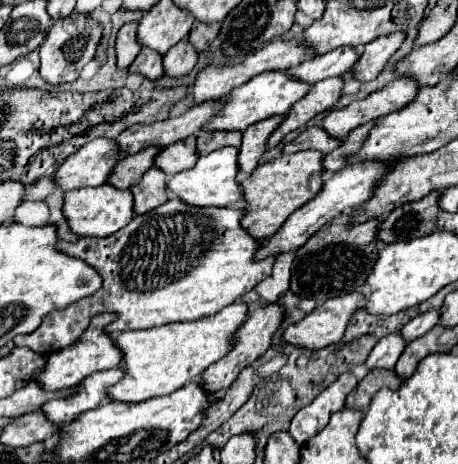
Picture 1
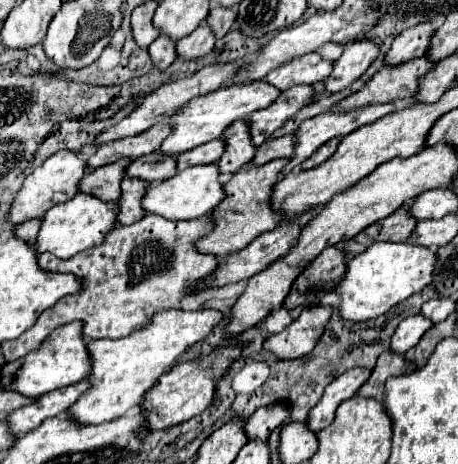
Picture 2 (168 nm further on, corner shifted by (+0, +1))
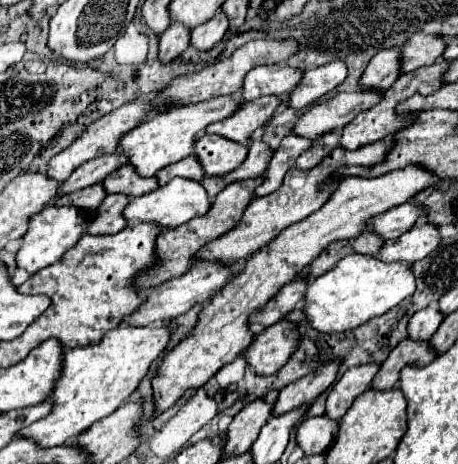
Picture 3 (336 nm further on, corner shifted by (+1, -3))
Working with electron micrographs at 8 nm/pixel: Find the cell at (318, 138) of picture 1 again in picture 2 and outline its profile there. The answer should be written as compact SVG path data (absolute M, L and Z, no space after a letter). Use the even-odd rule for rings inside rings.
M285 135L285 137L279 137L279 139L269 139L261 147L257 147L253 163L255 165L263 165L263 163L279 159L279 157L291 159L291 153L295 153L295 135Z

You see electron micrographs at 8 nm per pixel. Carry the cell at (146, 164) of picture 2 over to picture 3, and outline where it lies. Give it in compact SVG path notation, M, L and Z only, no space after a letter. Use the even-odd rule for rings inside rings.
M122 165L114 173L110 173L102 181L102 185L104 185L106 193L124 193L128 197L138 197L138 195L154 191L158 187L158 181L156 181L156 177L152 177L152 179L138 177L134 173L134 167Z

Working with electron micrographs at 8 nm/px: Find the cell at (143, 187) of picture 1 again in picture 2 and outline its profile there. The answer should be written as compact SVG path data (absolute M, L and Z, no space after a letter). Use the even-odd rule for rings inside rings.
M135 177L123 179L121 199L119 199L119 223L121 225L131 225L145 215L141 207L141 197L145 191L147 191L147 181L135 181Z

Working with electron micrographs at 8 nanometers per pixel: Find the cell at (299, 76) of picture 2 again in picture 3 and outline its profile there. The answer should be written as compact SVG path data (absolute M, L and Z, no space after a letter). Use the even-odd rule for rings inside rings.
M286 63L254 67L244 79L242 97L246 101L252 101L262 95L286 95L298 85L300 77L302 73L288 67Z

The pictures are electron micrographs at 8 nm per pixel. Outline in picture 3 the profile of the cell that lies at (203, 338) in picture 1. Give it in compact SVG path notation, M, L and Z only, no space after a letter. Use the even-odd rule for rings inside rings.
M164 323L152 327L128 327L120 325L98 341L98 345L86 345L82 349L66 349L62 357L62 373L56 379L52 395L46 399L52 403L52 411L18 431L20 437L32 439L42 447L72 445L80 433L102 417L112 415L128 397L136 391L140 379L148 373L148 367L166 349L170 331Z

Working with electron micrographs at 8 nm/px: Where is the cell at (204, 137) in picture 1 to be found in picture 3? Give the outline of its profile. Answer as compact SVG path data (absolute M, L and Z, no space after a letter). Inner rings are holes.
M186 157L182 161L178 161L178 165L168 165L166 169L156 173L156 179L162 185L166 185L166 181L174 179L174 177L186 177L186 179L194 179L194 181L202 181L204 173L202 173L202 165L198 165L196 157Z

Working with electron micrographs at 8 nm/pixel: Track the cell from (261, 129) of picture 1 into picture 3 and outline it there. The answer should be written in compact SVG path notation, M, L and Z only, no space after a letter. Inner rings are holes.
M202 135L194 143L194 157L198 157L206 175L224 175L234 171L248 155L244 145L236 141L218 137L218 135Z

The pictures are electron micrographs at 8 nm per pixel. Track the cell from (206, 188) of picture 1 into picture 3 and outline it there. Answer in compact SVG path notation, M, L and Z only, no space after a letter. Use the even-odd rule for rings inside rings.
M176 177L170 183L166 183L164 187L158 187L156 191L148 193L148 195L130 199L130 203L124 209L124 219L126 221L136 219L136 221L146 221L146 223L156 223L162 229L174 229L174 227L180 227L182 223L186 223L198 215L206 215L208 209L210 209L210 199L208 199L204 187L198 181Z

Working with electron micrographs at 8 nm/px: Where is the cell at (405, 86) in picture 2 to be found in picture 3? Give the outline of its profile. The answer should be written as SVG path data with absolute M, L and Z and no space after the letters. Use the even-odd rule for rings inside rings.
M372 91L338 93L336 97L306 109L292 127L292 133L306 139L316 139L336 127L344 127L348 121L354 119L354 115L362 113L364 109L370 109L376 101L380 101L380 97L382 93Z

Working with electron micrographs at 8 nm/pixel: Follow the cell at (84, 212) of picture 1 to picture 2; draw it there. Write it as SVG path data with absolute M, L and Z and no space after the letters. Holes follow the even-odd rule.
M77 193L73 199L63 201L59 205L53 205L45 217L37 239L37 251L51 251L53 255L67 259L73 257L85 249L91 249L95 245L101 245L105 235L115 227L119 215L119 203L117 201L99 201L95 195Z

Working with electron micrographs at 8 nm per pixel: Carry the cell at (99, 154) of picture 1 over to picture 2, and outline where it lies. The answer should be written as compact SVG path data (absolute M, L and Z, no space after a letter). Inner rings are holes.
M57 151L55 155L51 155L43 165L39 165L23 183L21 191L15 195L13 199L13 207L11 207L11 221L13 223L23 223L27 219L35 219L35 217L43 217L45 211L61 201L67 201L71 197L75 197L79 193L79 181L85 177L87 173L87 165L85 161L81 161L79 153L75 151Z

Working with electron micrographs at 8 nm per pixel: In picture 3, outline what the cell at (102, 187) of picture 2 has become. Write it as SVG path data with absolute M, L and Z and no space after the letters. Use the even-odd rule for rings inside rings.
M96 183L96 185L92 185L92 187L86 187L86 189L80 189L80 191L74 191L74 193L70 193L70 195L60 197L60 199L56 201L56 205L62 207L62 205L68 205L68 203L70 203L70 205L74 205L76 209L82 209L82 211L90 213L92 209L98 209L98 205L102 203L104 197L106 197L106 193L104 193L102 183Z

